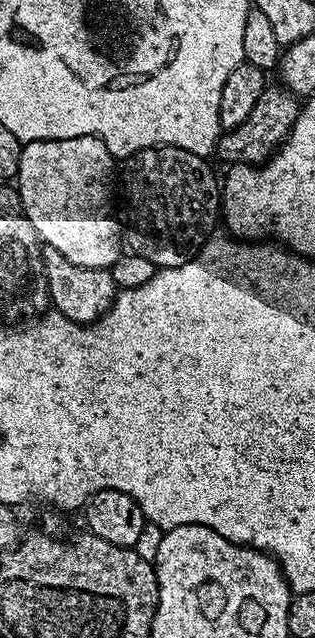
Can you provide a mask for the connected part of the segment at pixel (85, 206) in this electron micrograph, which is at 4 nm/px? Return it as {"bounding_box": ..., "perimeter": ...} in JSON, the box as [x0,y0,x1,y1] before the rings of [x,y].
{"bounding_box":[16,135,124,269],"perimeter":[[[94,135],[32,141],[31,143],[25,144],[20,153],[20,169],[16,176],[16,190],[22,202],[24,213],[28,217],[28,221],[32,221],[32,225],[36,229],[36,233],[43,244],[52,249],[56,249],[56,253],[64,253],[64,257],[68,257],[68,261],[72,261],[72,265],[76,265],[77,267],[109,269],[118,260],[118,256],[123,254],[124,239],[120,234],[120,219],[119,216],[118,219],[114,216],[114,207],[110,204],[114,199],[114,166],[116,166],[116,160],[112,153],[108,153],[108,145],[104,145],[104,141],[96,138]]]}

